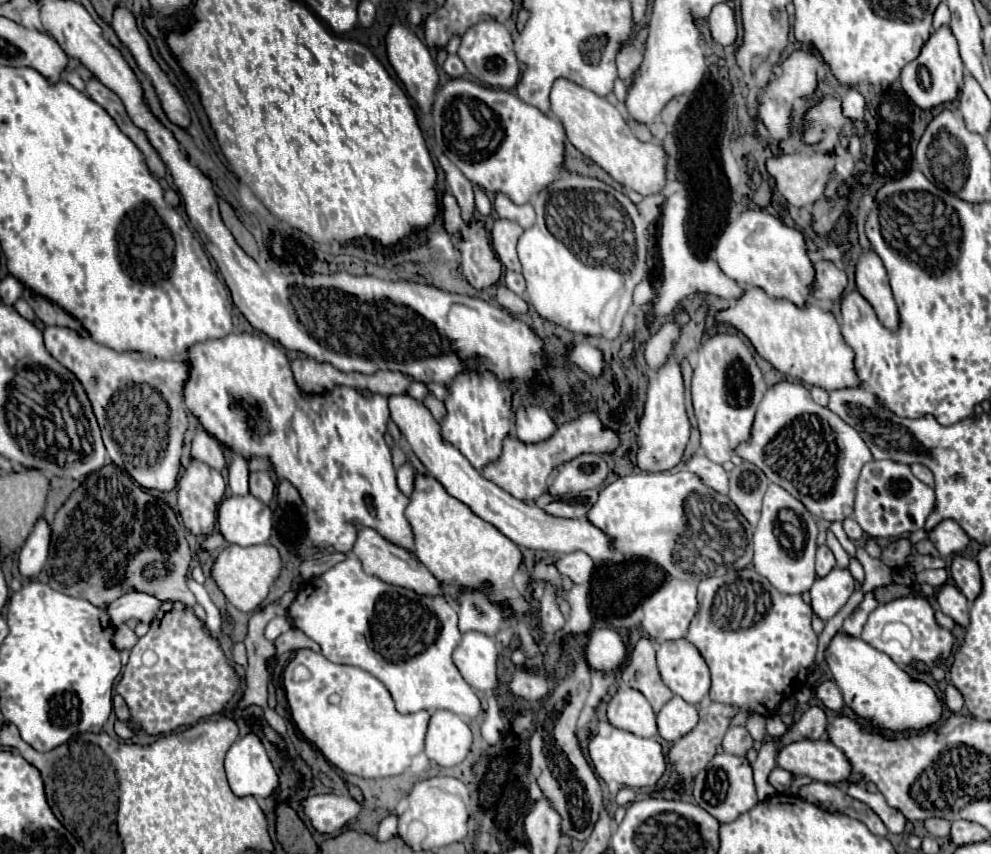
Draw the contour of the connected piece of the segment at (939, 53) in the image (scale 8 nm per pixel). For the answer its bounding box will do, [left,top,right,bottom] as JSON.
[901,26,963,110]

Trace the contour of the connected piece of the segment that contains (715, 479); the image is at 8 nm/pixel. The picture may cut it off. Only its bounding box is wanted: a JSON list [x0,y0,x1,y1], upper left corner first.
[685,454,727,494]

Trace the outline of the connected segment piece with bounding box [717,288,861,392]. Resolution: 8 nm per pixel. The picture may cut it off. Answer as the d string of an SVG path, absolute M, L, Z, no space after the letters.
M745 288L743 298L735 306L719 312L717 320L741 330L755 350L787 376L827 392L861 386L855 372L855 352L845 342L837 318L821 310L813 298L807 298L805 306L797 306L789 300L769 298L761 288Z

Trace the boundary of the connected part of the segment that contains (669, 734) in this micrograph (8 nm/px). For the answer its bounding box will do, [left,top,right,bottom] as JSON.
[657,696,697,742]

